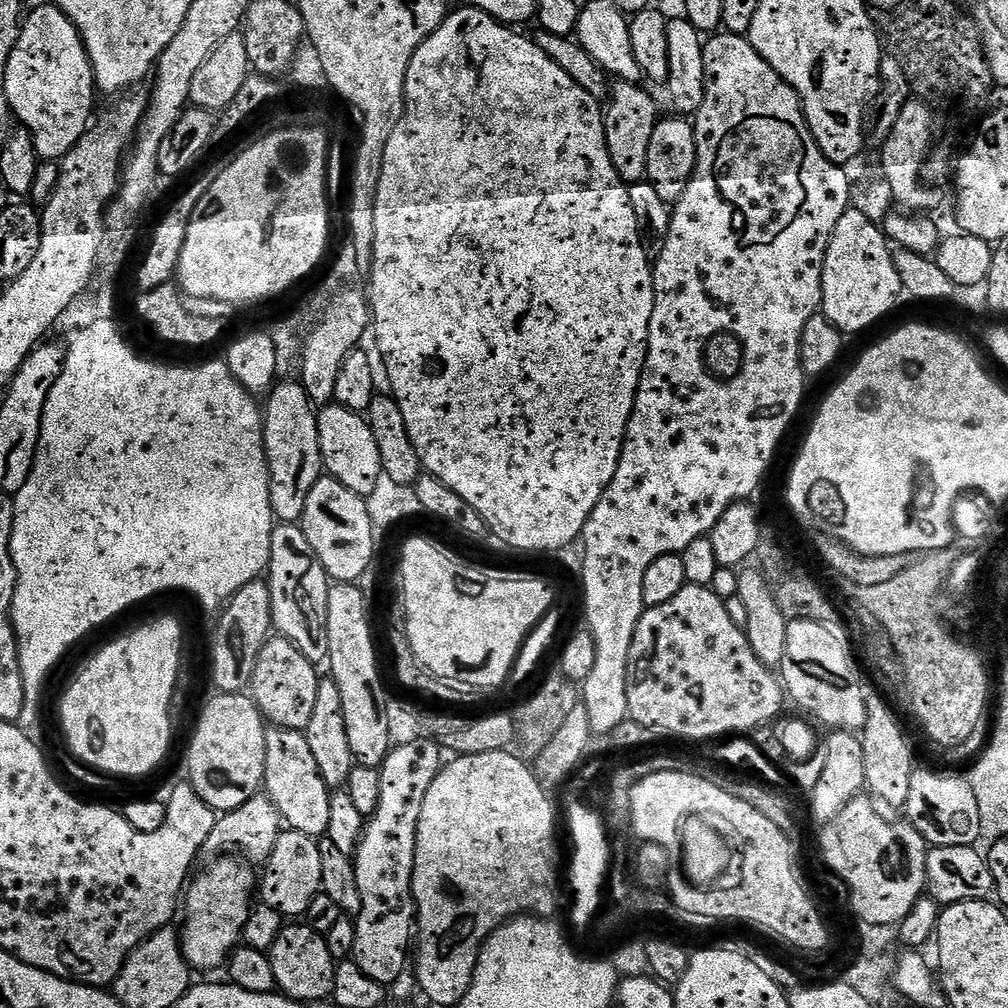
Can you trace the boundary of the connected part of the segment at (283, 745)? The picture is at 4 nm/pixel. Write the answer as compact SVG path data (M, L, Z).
M269 727L266 734L266 774L263 791L280 812L281 821L291 831L313 838L325 835L330 826L330 806L333 793L314 762L310 742L303 732Z

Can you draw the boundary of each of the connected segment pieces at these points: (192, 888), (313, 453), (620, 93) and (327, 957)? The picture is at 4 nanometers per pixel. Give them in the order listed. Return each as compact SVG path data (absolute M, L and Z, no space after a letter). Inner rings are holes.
M225 854L209 864L212 865L205 872L197 871L191 877L182 896L184 928L179 929L180 949L189 969L197 973L212 972L227 965L228 957L241 943L246 918L254 904L254 889L258 884L257 873L252 873L255 872L253 865L243 858Z
M298 382L292 384L277 383L272 391L267 393L266 401L262 408L264 417L264 453L268 459L268 481L270 482L270 506L273 517L286 524L295 524L302 518L302 510L306 508L306 494L318 482L322 475L324 463L318 446L318 415L306 390Z
M623 82L611 85L610 99L604 112L606 146L610 150L610 162L614 162L614 170L618 170L624 183L629 186L641 183L648 175L650 134L654 134L657 119L656 104L644 86Z
M292 922L283 928L270 949L272 965L274 966L274 978L276 987L283 995L288 996L291 1000L301 1000L310 1006L316 1006L319 1000L327 1001L334 990L334 970L338 963L330 954L330 946L326 939L325 933L315 932L307 922Z

